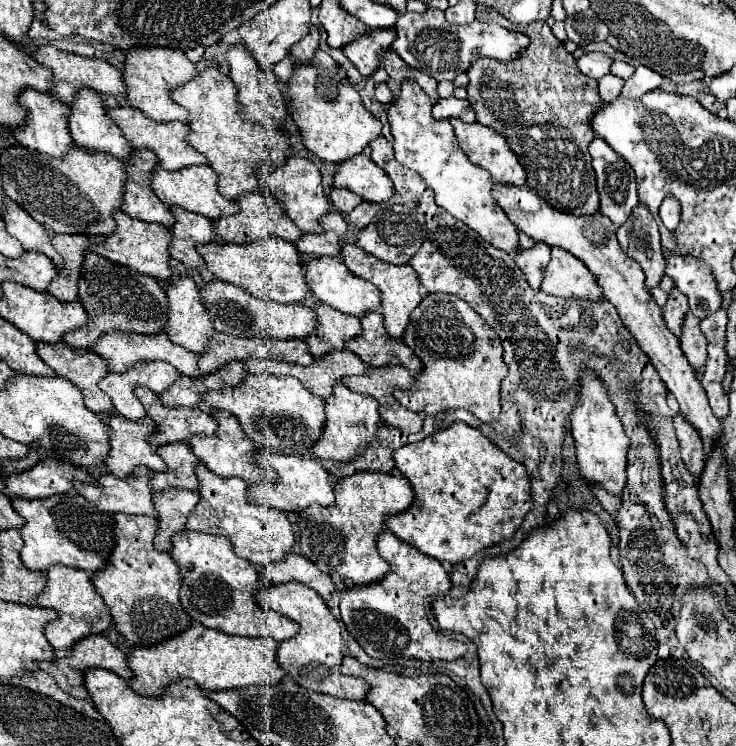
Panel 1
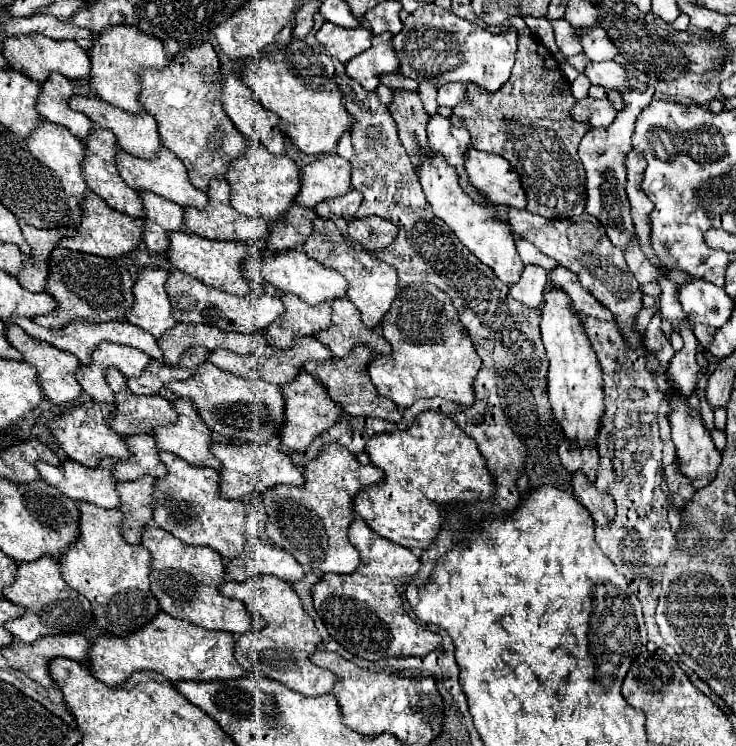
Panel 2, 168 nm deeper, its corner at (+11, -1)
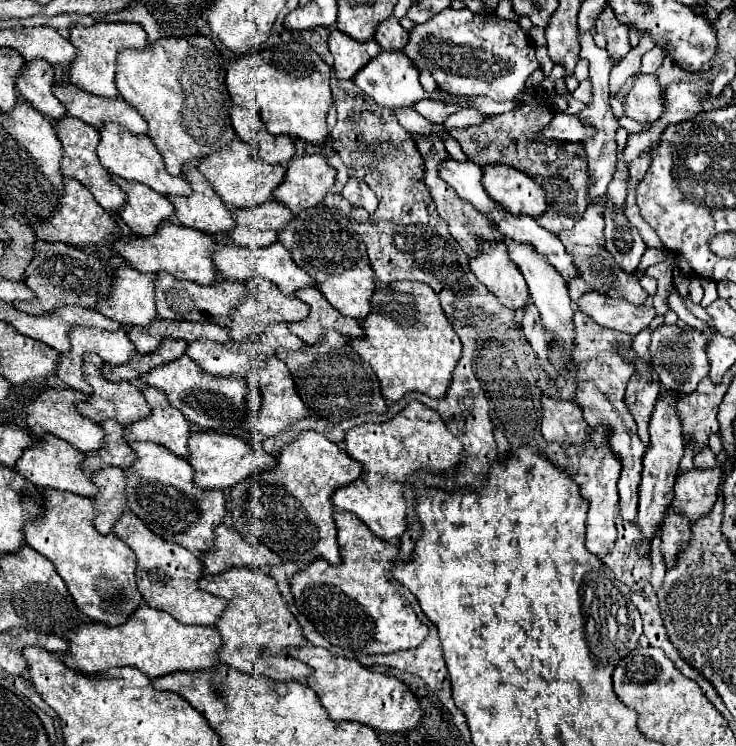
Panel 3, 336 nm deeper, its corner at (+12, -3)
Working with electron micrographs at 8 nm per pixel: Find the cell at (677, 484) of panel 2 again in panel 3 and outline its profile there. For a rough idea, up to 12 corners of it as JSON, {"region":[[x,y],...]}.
{"region":[[670,508],[662,522],[660,546],[666,570],[688,548],[688,518]]}

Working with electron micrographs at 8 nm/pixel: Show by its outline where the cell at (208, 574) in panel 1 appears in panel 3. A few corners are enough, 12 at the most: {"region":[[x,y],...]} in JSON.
{"region":[[132,512],[112,532],[138,558],[148,606],[214,626],[224,598],[202,592],[196,554],[158,538]]}

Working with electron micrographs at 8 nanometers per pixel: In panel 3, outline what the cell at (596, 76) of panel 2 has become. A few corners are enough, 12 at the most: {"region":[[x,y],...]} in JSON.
{"region":[[654,74],[636,76],[624,112],[640,124],[662,116]]}

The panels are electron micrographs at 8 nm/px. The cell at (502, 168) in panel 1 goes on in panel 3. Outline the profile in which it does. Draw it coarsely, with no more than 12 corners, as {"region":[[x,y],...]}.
{"region":[[488,164],[486,194],[510,214],[538,218],[544,192],[520,170]]}

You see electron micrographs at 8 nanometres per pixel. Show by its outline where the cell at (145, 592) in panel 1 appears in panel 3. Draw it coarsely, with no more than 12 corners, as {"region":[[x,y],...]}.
{"region":[[48,488],[24,542],[108,626],[142,602],[134,552],[90,498]]}

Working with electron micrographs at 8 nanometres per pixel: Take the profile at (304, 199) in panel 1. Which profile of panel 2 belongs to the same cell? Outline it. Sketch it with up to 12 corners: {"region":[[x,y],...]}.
{"region":[[257,142],[231,164],[233,208],[267,222],[297,204],[297,164]]}

